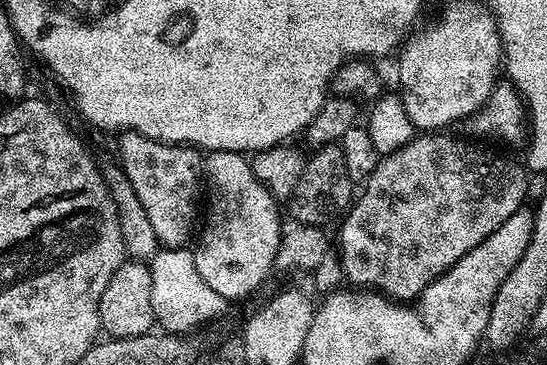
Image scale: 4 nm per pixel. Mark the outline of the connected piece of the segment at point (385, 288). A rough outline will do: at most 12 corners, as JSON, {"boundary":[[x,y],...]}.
{"boundary":[[447,132],[380,157],[339,228],[352,287],[415,300],[528,171]]}

